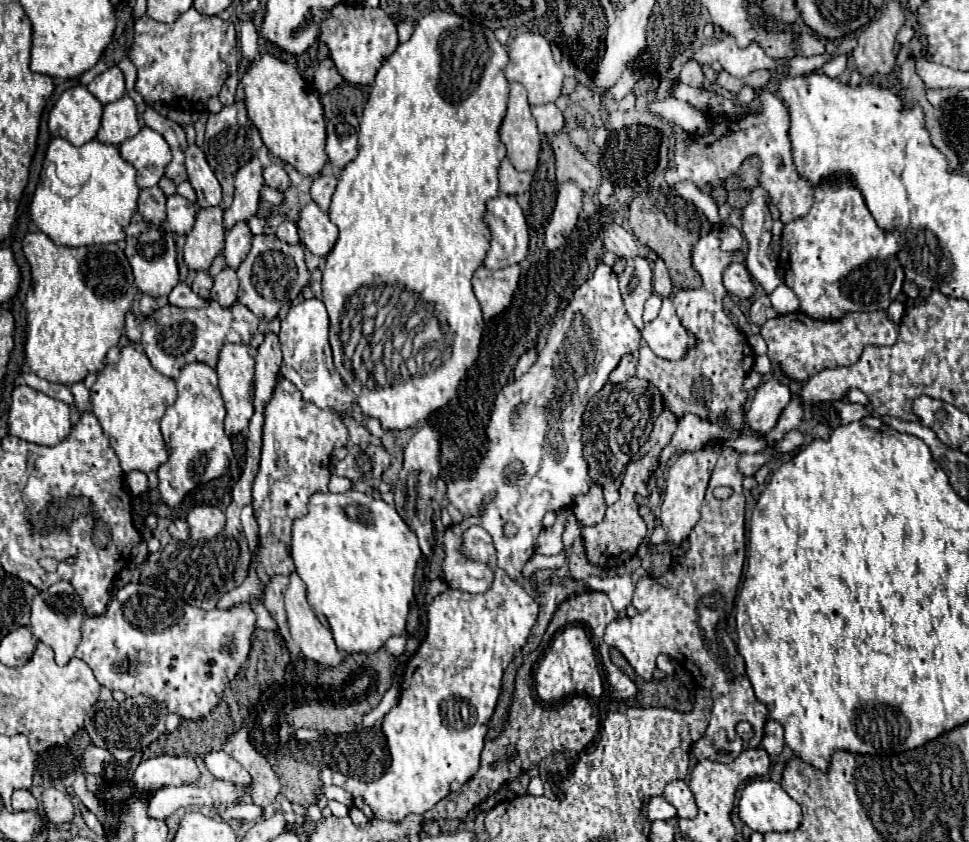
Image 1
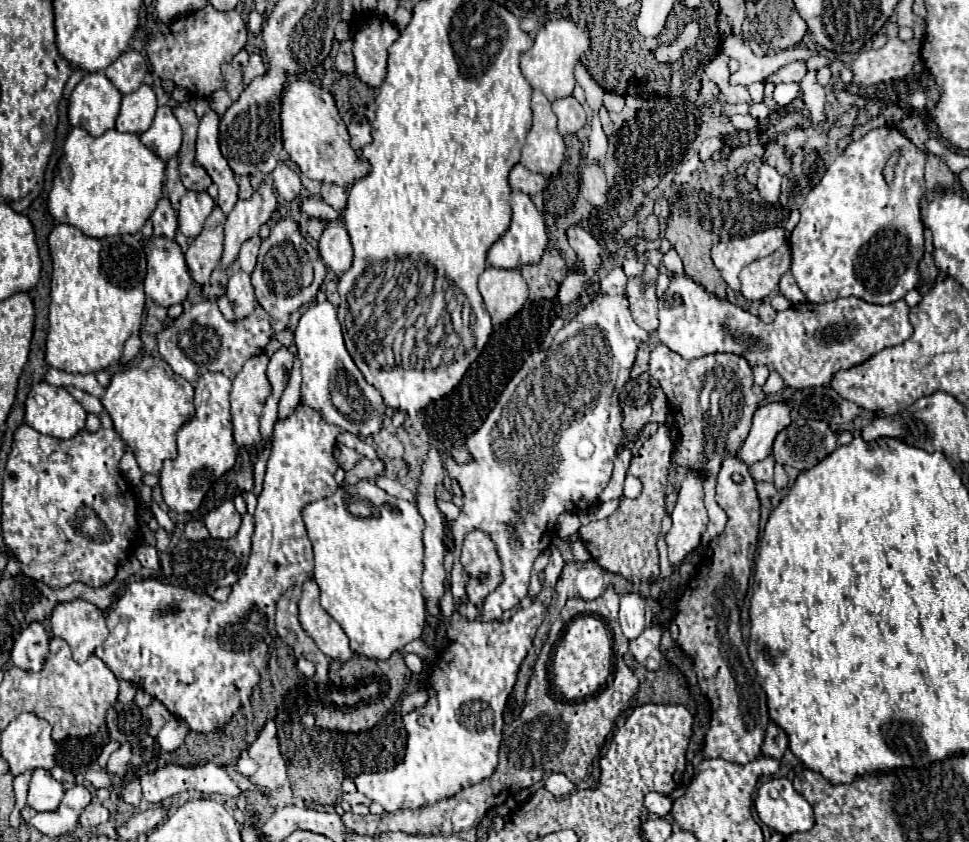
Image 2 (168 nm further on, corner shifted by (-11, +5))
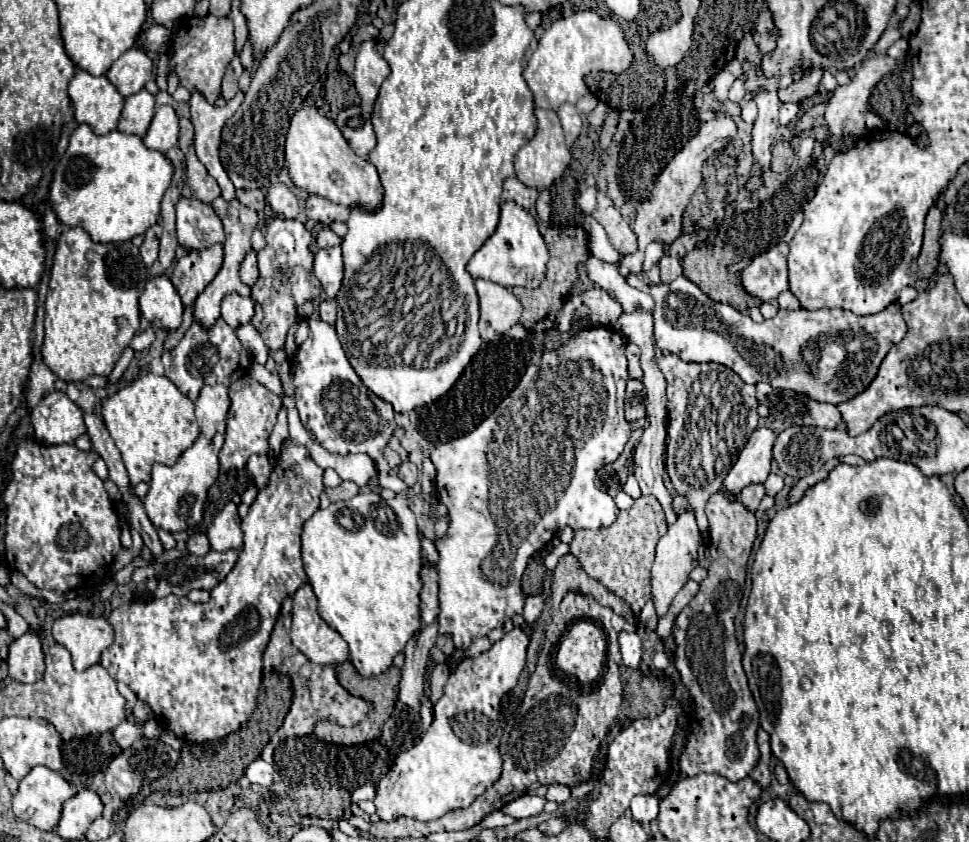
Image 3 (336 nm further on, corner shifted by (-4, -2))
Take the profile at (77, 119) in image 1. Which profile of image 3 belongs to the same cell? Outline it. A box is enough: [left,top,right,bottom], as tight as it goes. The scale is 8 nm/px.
[68,69,124,135]

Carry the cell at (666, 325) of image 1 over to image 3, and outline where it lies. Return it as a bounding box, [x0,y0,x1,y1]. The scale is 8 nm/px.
[650,277,906,405]

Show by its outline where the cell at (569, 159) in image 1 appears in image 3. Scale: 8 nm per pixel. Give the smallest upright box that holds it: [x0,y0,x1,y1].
[594,193,638,255]

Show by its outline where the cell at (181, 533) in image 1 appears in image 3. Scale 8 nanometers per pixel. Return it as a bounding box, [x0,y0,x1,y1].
[188,533,210,555]

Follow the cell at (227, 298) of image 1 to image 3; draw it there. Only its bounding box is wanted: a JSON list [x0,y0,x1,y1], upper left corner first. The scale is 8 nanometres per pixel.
[222,293,254,327]

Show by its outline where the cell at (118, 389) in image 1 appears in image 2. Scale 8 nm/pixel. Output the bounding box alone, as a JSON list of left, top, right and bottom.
[101,356,195,474]

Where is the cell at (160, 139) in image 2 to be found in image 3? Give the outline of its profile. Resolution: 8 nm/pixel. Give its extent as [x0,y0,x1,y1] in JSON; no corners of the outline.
[144,105,178,153]

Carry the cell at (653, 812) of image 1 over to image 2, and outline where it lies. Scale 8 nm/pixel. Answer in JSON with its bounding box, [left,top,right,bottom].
[645,792,673,816]

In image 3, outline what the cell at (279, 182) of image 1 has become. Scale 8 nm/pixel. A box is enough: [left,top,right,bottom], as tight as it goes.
[266,183,300,219]

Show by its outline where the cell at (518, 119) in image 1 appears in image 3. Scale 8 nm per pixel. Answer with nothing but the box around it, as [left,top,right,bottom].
[516,109,572,189]

